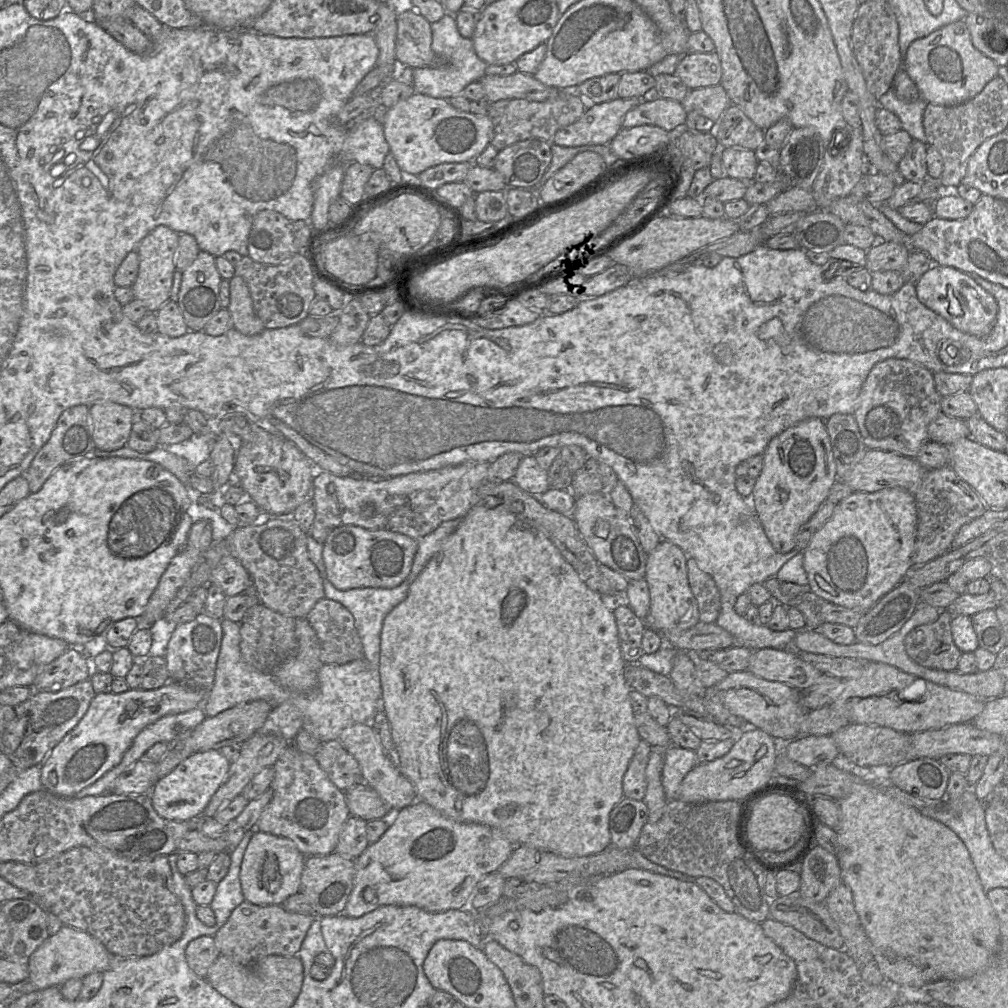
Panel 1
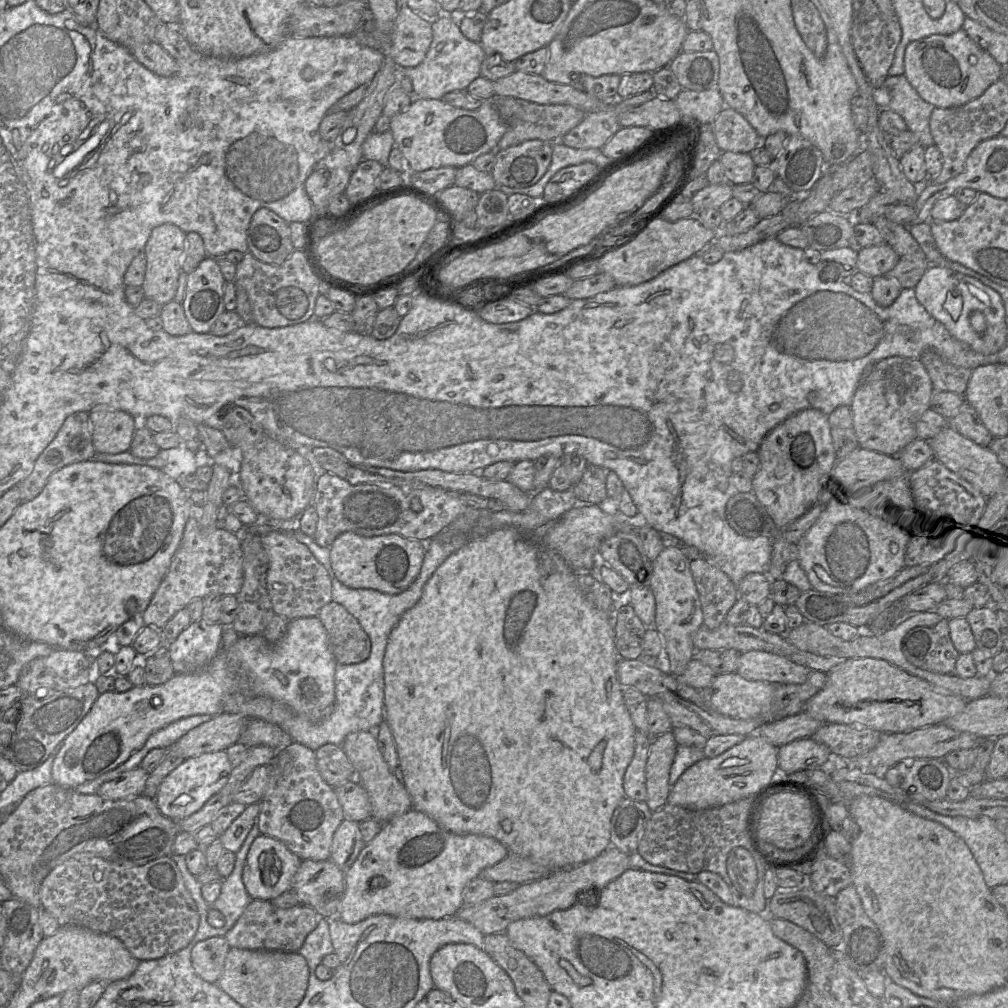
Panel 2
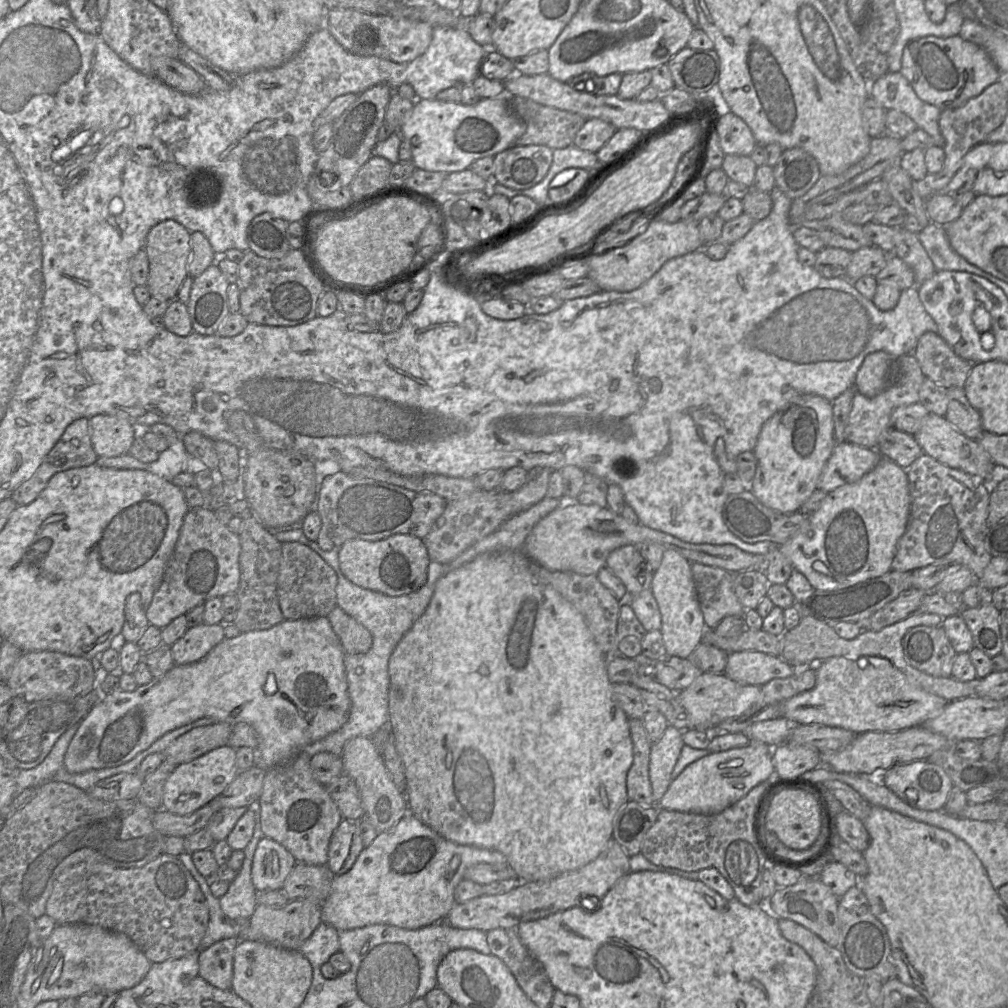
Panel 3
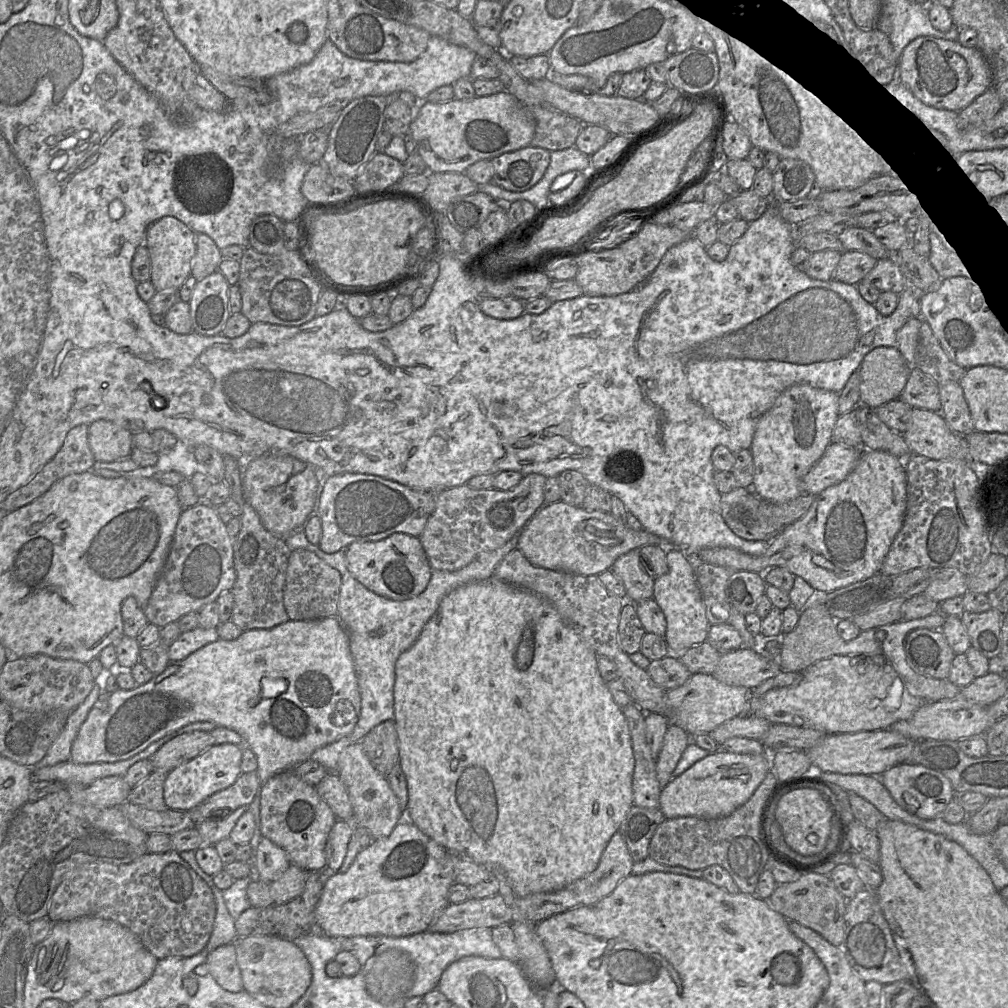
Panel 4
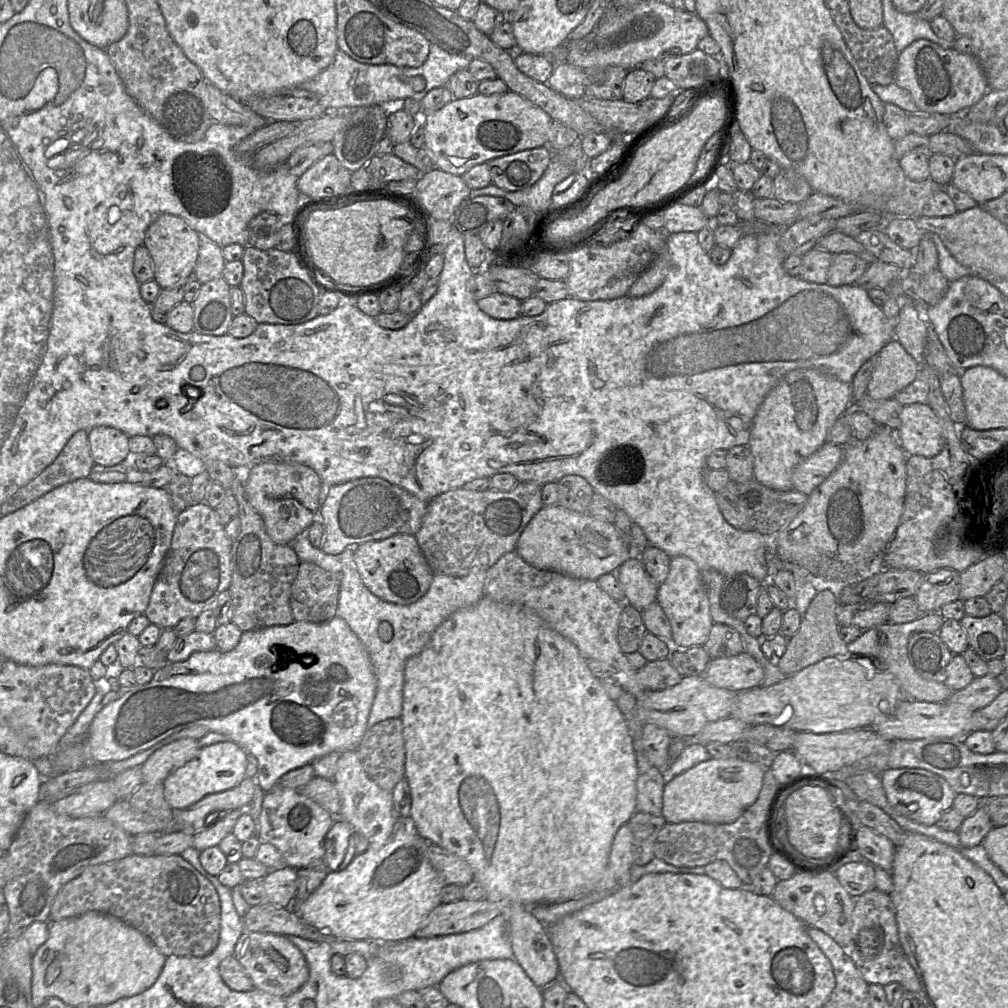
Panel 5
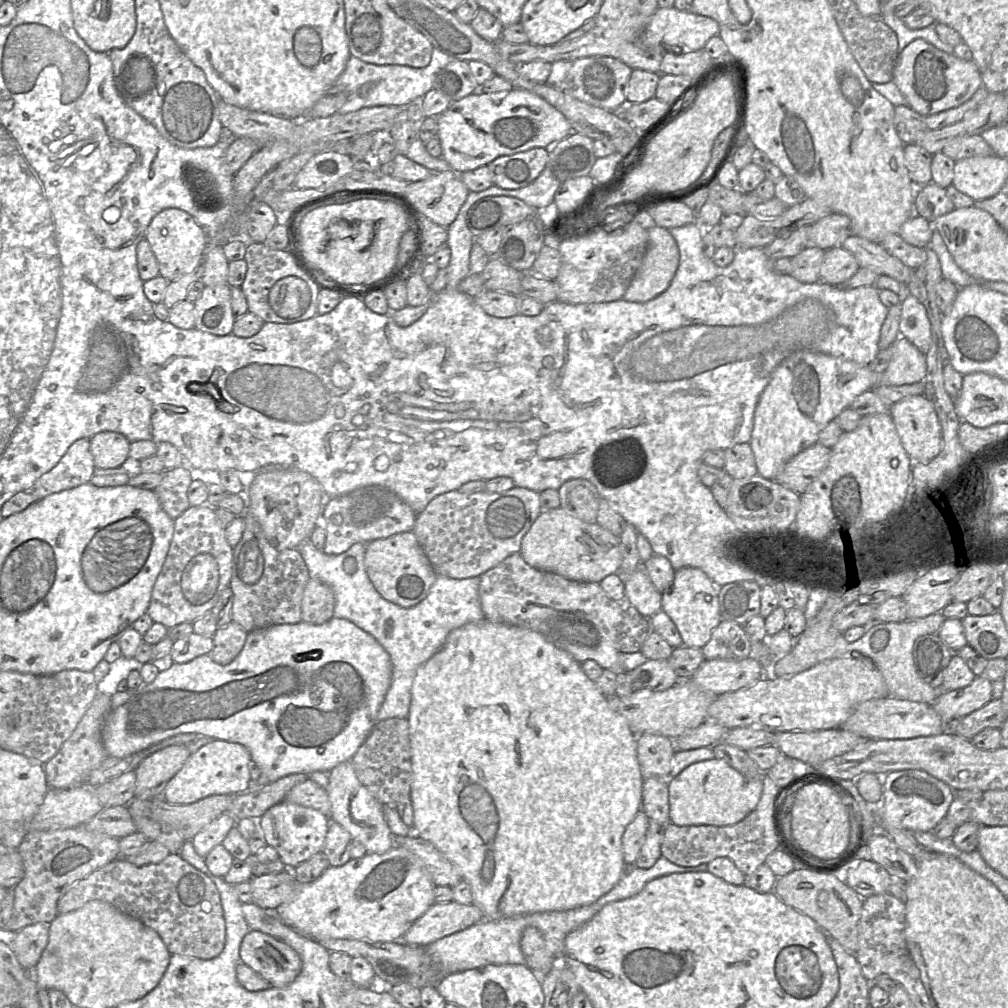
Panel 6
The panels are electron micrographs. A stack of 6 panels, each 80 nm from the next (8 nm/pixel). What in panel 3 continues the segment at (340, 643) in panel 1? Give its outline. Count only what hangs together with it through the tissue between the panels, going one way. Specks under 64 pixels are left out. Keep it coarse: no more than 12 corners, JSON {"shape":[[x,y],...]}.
{"shape":[[338,605],[327,615],[345,654],[364,654],[372,635]]}

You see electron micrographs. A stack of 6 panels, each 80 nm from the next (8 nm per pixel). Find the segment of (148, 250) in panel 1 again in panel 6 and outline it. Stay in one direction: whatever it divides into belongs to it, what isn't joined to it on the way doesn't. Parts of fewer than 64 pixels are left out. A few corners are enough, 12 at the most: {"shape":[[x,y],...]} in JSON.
{"shape":[[163,209],[145,239],[168,281],[202,263],[207,233],[190,214]]}

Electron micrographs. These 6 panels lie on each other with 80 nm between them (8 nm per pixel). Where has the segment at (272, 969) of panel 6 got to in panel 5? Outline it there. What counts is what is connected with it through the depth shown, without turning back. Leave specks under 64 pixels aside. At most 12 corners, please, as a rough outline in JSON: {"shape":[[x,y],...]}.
{"shape":[[244,932],[234,956],[258,989],[286,997],[309,978],[287,936]]}

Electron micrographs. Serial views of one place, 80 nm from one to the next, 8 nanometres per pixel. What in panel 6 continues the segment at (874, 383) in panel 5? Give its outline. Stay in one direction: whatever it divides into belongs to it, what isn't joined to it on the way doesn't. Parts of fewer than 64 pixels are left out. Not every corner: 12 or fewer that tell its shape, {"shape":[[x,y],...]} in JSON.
{"shape":[[900,336],[879,385],[923,382],[926,355]]}

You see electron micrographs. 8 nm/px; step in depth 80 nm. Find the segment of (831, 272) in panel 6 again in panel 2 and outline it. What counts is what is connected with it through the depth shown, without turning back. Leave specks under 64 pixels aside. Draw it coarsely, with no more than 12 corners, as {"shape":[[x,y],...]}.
{"shape":[[888,244],[859,248],[856,270],[871,277],[900,256]]}

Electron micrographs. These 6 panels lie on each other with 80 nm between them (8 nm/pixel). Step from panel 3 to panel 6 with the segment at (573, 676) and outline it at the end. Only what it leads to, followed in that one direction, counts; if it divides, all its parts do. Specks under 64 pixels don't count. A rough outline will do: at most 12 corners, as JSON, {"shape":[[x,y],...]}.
{"shape":[[486,619],[417,669],[412,830],[484,920],[626,873],[637,735]]}

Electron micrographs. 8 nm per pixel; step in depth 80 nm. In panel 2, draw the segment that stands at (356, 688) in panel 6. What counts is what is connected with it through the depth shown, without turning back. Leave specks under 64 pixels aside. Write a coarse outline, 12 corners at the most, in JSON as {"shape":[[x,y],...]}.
{"shape":[[317,616],[240,635],[195,673],[100,694],[53,783],[115,769],[152,733],[245,691],[322,720],[336,665]]}

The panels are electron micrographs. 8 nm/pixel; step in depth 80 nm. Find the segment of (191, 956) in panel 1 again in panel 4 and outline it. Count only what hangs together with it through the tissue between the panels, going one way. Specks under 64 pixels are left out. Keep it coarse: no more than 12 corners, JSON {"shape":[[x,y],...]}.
{"shape":[[235,944],[211,951],[197,974],[225,990],[243,990]]}

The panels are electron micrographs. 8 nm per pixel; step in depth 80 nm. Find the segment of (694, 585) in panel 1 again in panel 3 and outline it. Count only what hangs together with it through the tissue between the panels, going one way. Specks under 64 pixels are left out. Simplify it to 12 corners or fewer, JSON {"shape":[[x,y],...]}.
{"shape":[[698,562],[691,571],[706,629],[744,618],[733,573]]}

